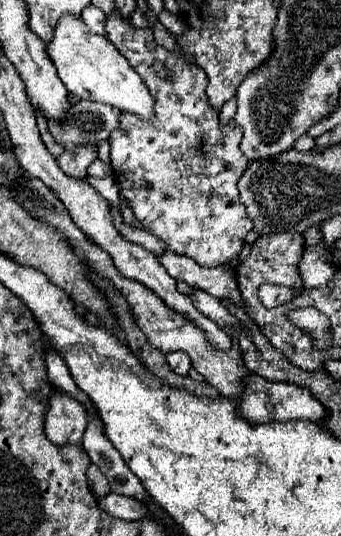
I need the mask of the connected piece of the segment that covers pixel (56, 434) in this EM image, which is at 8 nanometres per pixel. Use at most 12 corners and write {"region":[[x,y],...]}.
{"region":[[53,389],[45,413],[51,443],[81,443],[85,407]]}

